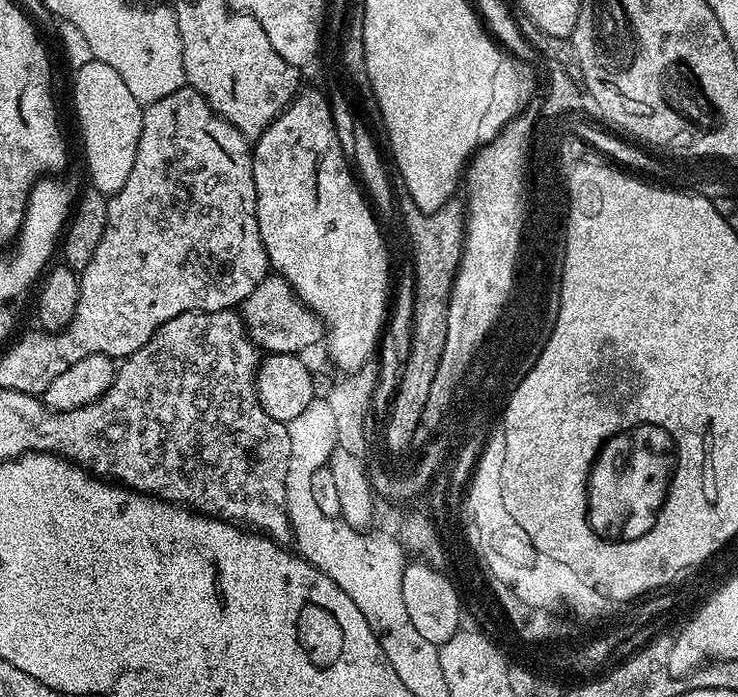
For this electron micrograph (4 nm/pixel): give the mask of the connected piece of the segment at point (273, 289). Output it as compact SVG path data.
M269 274L265 276L262 282L258 282L258 286L254 290L254 294L250 294L245 298L242 305L242 319L245 328L248 329L248 336L256 344L256 347L265 353L271 354L281 352L282 354L304 354L307 348L312 348L316 343L323 341L326 336L326 329L323 320L319 316L314 315L308 307L301 302L296 291L293 290L279 274Z

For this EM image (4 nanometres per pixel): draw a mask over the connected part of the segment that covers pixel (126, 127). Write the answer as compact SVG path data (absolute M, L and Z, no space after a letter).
M91 60L81 68L75 69L76 81L72 84L72 100L76 103L76 120L80 123L80 136L84 139L84 156L88 159L88 176L91 187L105 194L115 194L126 186L126 178L130 178L130 170L134 166L134 158L138 150L138 138L142 134L142 118L144 108L130 94L126 82L106 62Z

